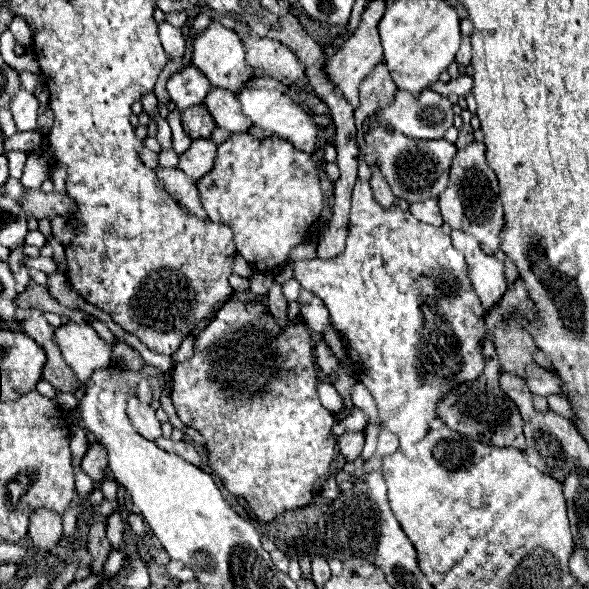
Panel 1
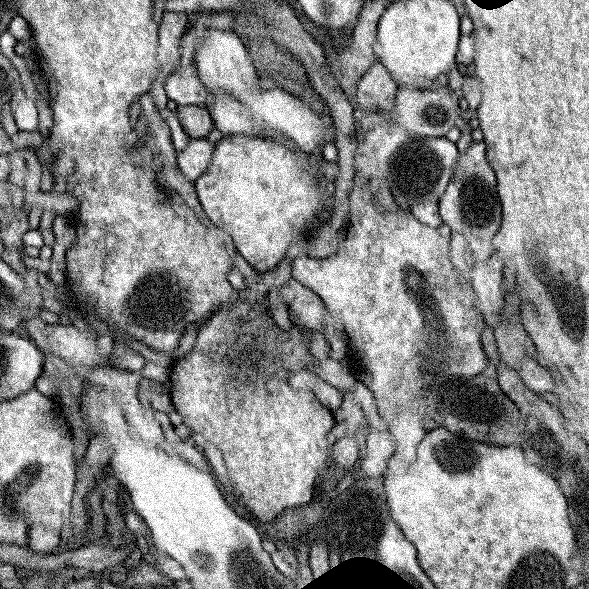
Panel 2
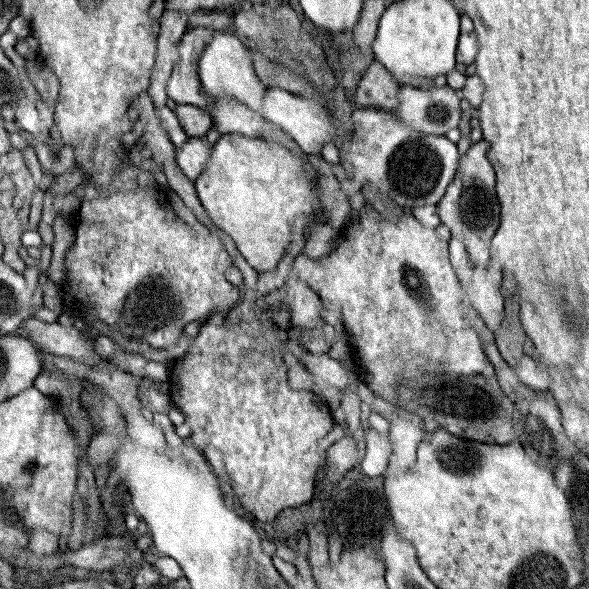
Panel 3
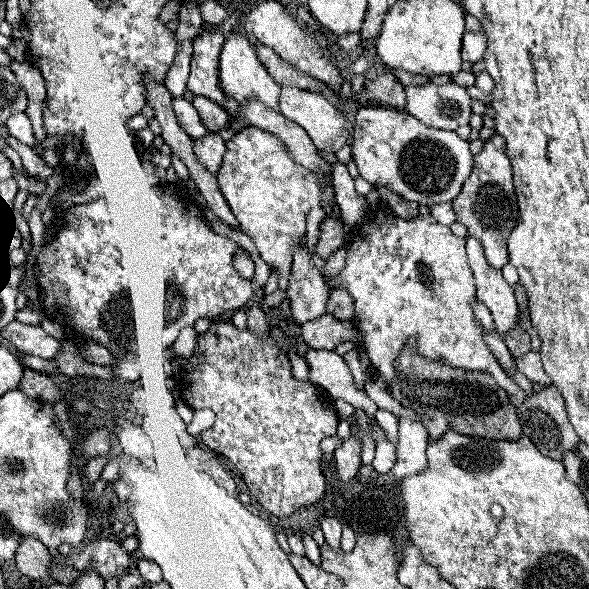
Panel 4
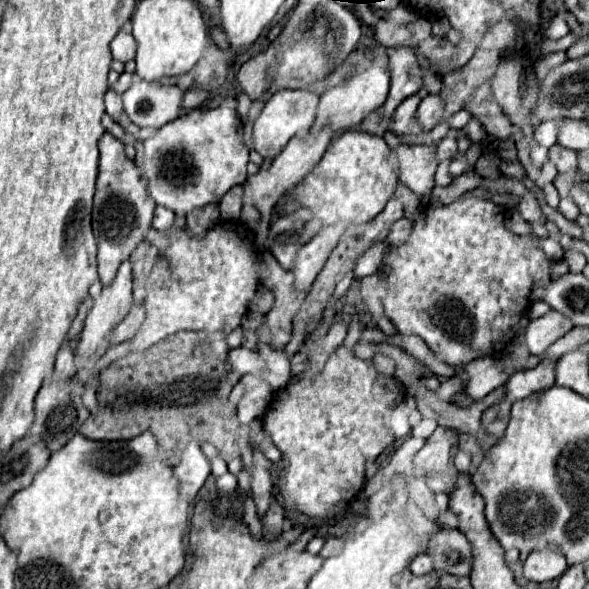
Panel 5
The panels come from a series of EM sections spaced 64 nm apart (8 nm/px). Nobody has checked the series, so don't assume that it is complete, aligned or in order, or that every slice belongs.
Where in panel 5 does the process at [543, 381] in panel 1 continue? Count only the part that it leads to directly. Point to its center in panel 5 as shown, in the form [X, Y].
[64, 361]

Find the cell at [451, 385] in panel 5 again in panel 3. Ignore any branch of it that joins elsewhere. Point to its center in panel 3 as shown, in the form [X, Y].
[161, 403]

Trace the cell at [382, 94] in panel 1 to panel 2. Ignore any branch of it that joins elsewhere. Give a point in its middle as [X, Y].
[375, 92]

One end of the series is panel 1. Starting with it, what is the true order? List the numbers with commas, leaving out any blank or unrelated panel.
1, 2, 3, 4, 5

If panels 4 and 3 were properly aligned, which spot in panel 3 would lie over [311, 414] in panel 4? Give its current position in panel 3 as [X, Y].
[304, 416]

